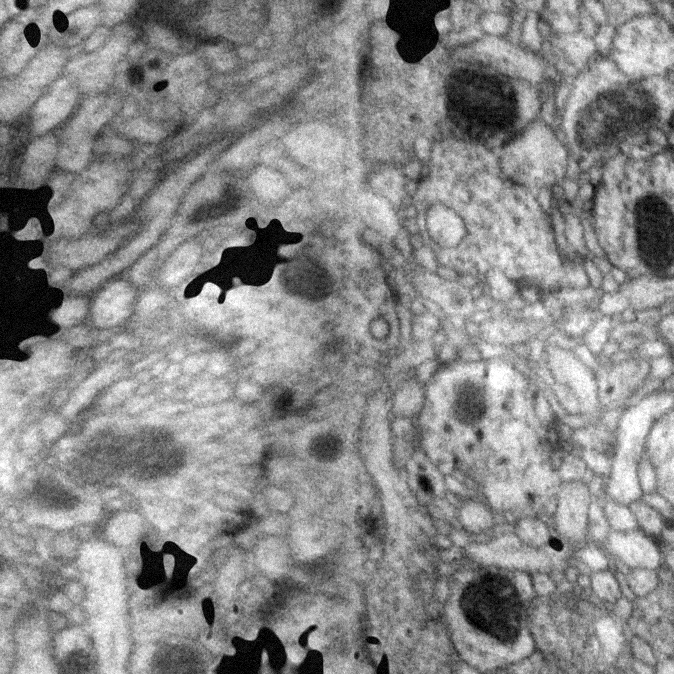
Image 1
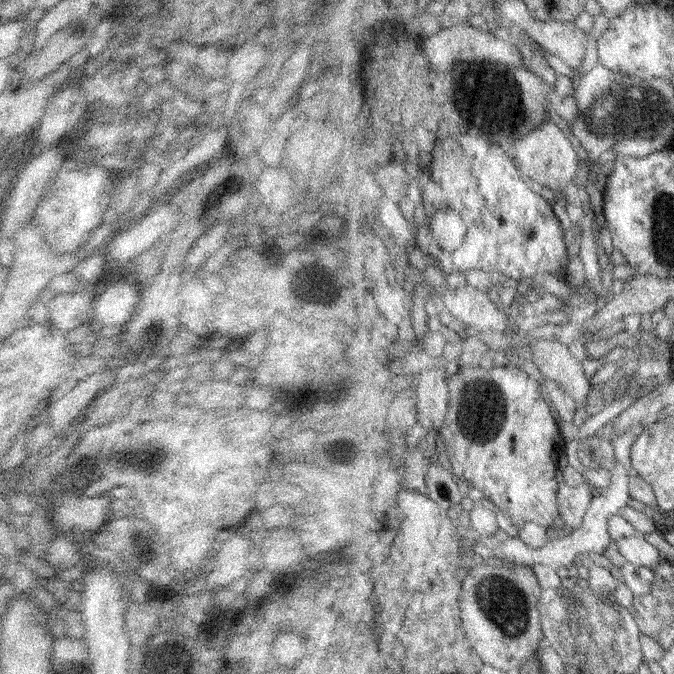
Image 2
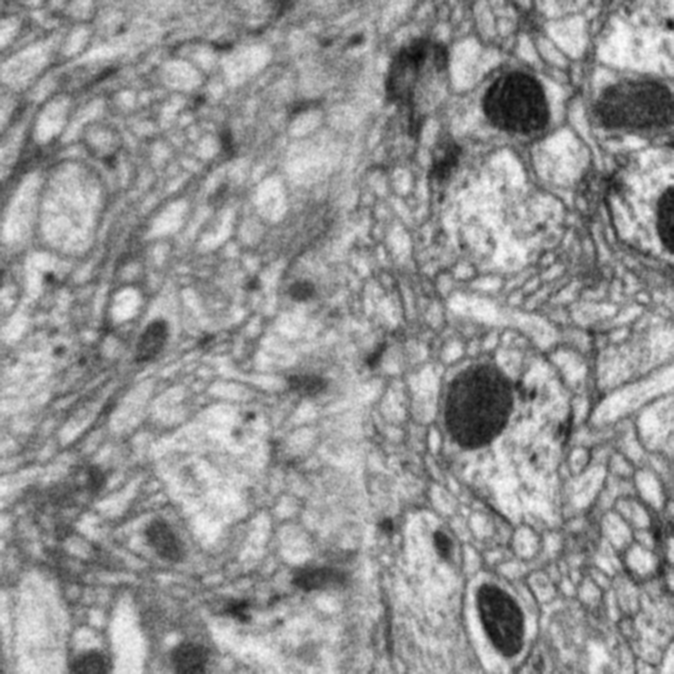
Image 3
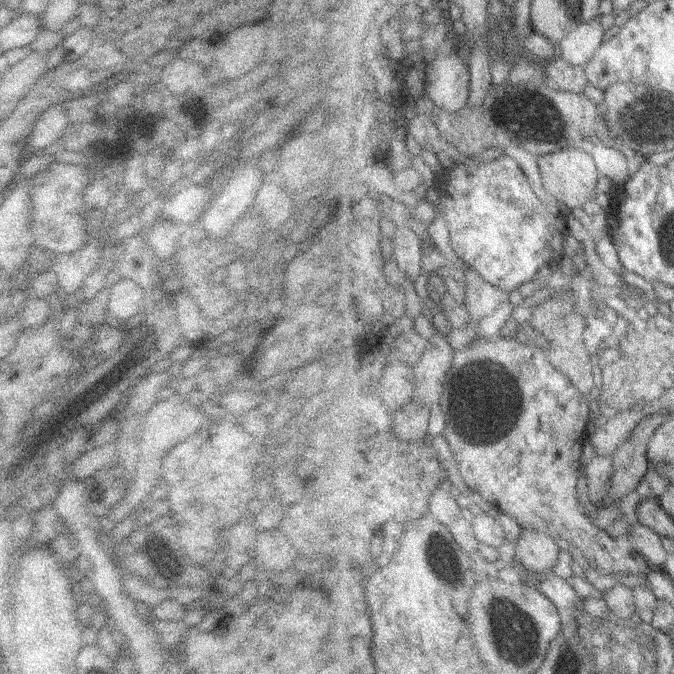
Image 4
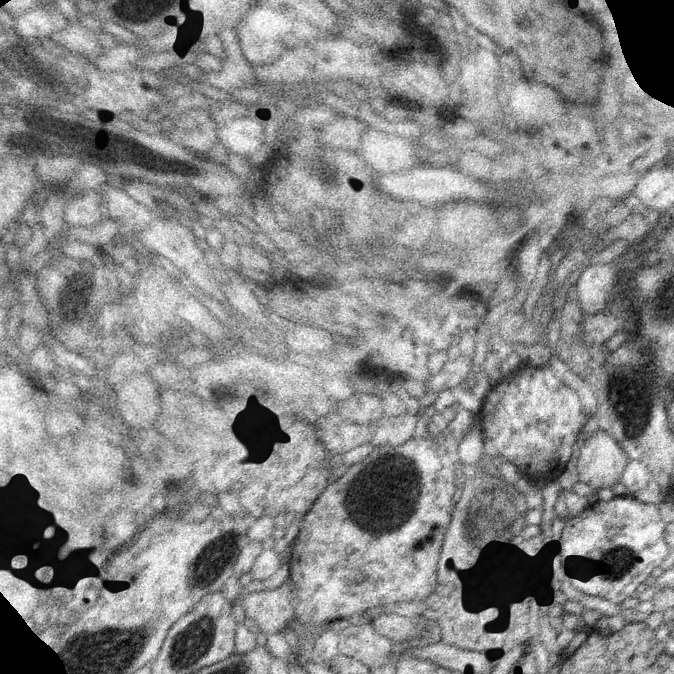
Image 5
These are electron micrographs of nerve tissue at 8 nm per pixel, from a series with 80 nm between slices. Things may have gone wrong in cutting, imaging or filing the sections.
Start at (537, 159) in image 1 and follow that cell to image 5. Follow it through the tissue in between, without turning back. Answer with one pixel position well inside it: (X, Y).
(601, 460)

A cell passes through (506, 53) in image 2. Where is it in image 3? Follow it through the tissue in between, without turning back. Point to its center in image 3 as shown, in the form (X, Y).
(469, 62)

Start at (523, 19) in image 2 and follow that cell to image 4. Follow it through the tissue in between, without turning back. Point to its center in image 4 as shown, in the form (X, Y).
(579, 47)

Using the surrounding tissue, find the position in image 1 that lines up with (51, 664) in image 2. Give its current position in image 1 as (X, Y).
(59, 653)

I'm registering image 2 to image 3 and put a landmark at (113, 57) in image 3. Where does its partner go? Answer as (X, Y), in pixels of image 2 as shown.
(123, 59)

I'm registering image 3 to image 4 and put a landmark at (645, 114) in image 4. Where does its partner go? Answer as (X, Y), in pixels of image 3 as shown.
(639, 101)

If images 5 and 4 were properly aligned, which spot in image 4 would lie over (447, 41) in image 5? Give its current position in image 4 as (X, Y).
(139, 94)

